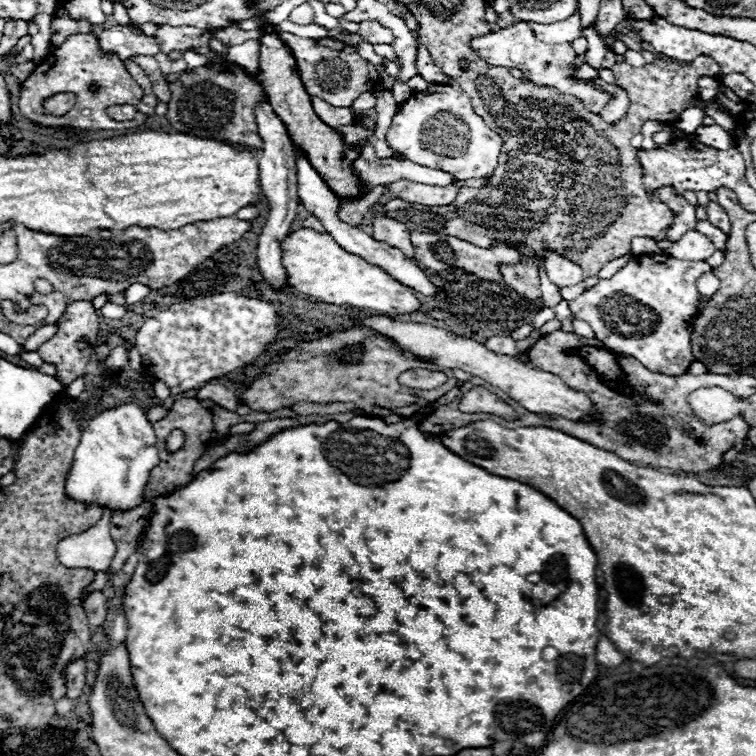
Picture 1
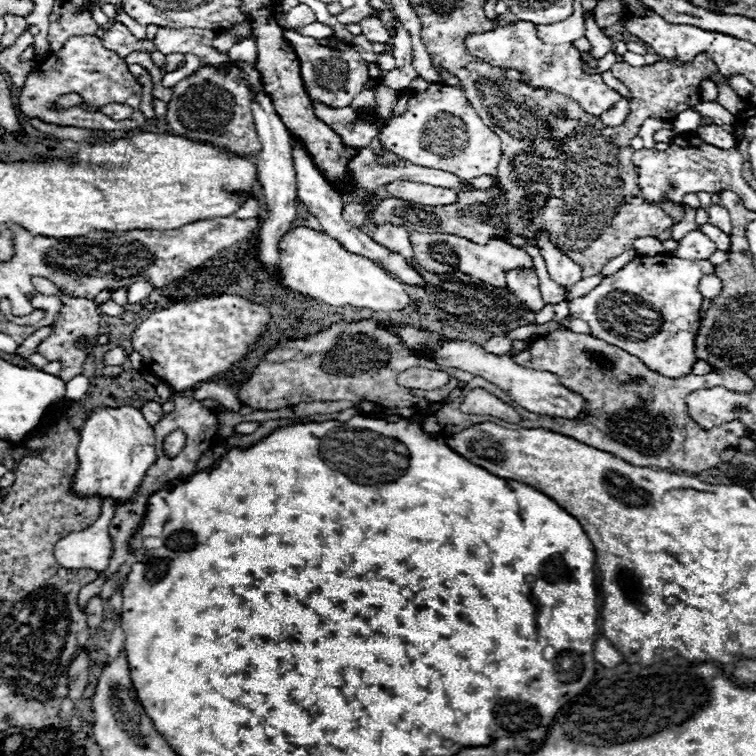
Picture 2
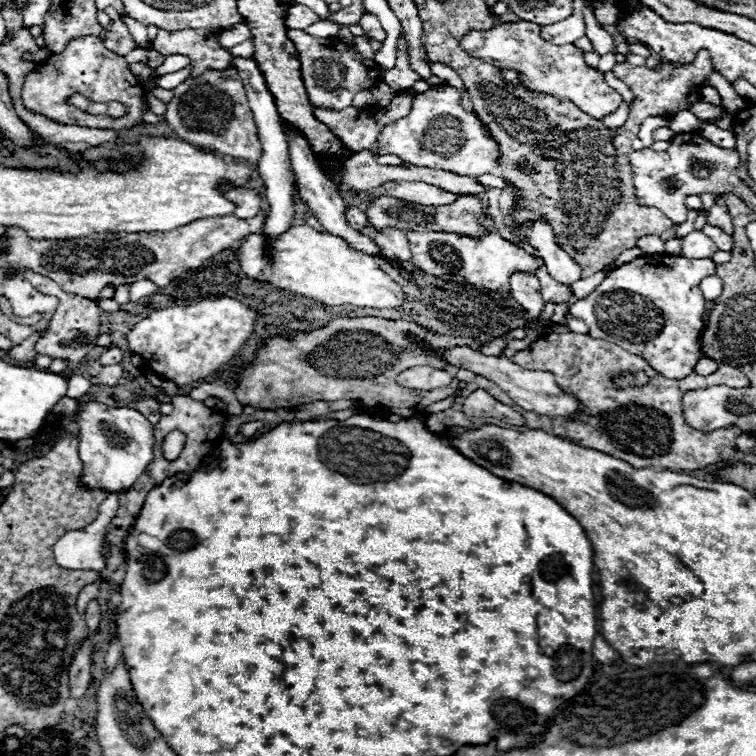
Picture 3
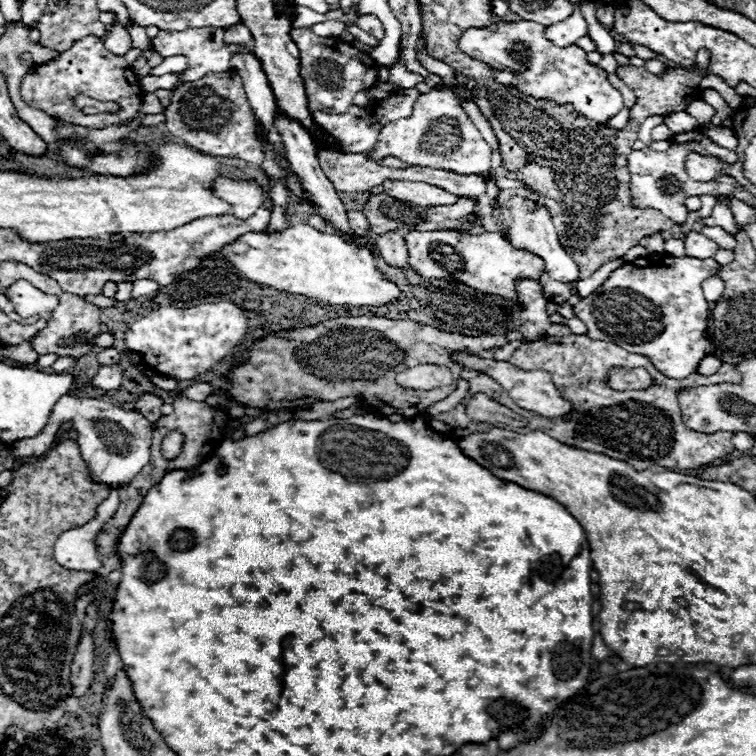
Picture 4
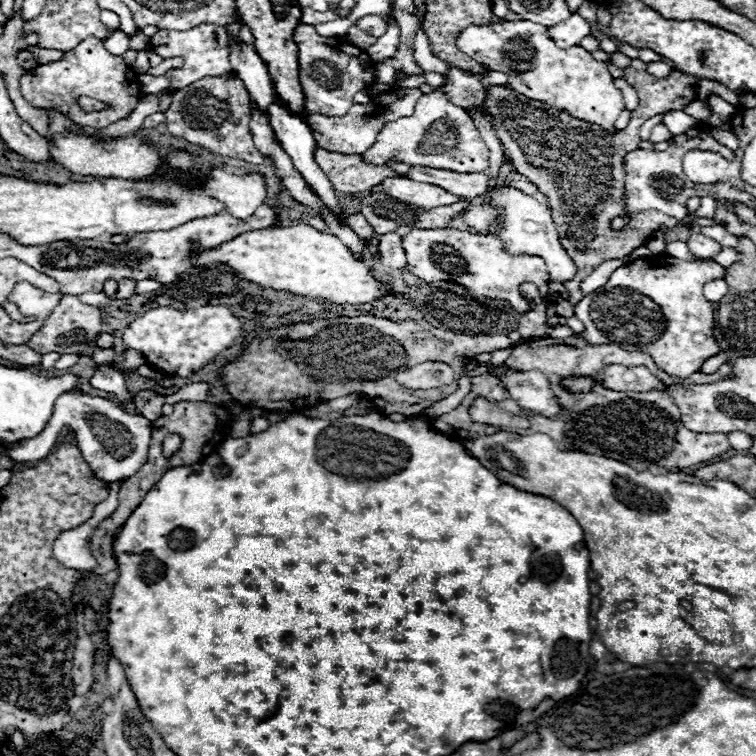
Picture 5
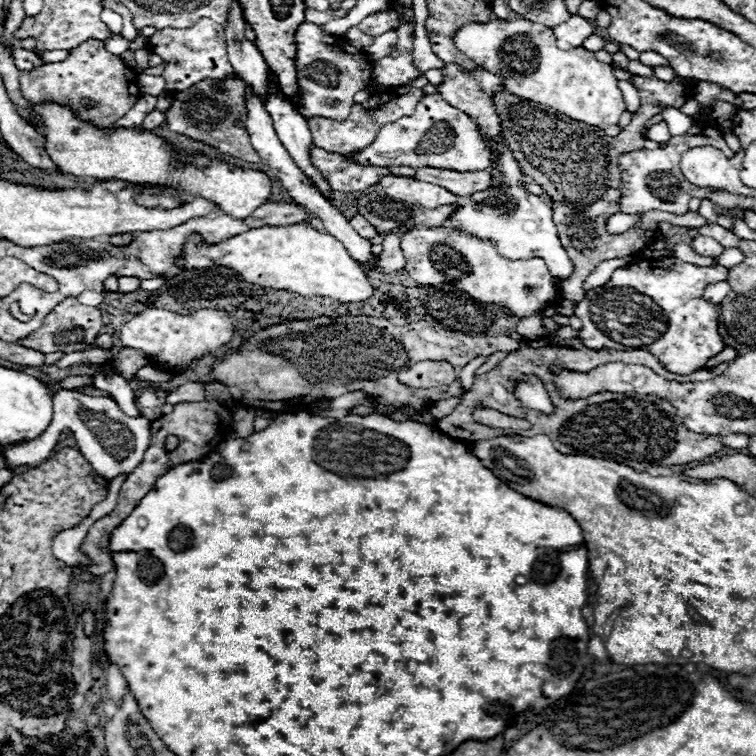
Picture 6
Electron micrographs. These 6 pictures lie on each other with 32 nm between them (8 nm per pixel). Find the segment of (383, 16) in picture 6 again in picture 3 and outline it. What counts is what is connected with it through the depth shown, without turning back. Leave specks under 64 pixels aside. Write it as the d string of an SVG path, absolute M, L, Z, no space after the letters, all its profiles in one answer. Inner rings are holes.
M364 14L364 16L360 18L358 26L360 26L370 38L374 38L374 40L378 40L378 42L382 42L382 40L386 38L386 32L384 32L382 24L380 24L378 18L372 16L372 14Z

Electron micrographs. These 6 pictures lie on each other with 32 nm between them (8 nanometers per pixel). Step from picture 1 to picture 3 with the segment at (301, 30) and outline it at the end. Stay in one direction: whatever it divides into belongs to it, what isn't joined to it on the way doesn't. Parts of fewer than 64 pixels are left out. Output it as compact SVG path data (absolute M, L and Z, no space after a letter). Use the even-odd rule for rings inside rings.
M316 22L316 24L308 26L306 32L310 32L312 36L318 36L318 38L332 38L332 36L338 36L340 24L336 24L336 22Z

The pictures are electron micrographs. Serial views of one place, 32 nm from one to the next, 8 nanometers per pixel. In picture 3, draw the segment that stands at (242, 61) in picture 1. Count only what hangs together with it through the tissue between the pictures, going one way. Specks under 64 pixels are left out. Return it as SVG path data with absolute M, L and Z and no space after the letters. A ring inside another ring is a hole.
M245 41L232 47L232 57L253 58L255 48L252 41Z

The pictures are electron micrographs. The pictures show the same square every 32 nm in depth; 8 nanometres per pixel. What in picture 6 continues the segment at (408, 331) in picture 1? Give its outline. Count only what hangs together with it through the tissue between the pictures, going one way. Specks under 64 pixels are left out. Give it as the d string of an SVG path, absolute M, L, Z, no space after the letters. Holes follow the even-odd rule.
M530 378L530 380L522 380L520 386L516 388L516 398L526 406L526 408L532 408L532 410L540 410L540 412L546 412L550 414L554 408L552 408L552 402L548 398L548 392L544 390L542 382L536 380L536 378Z

